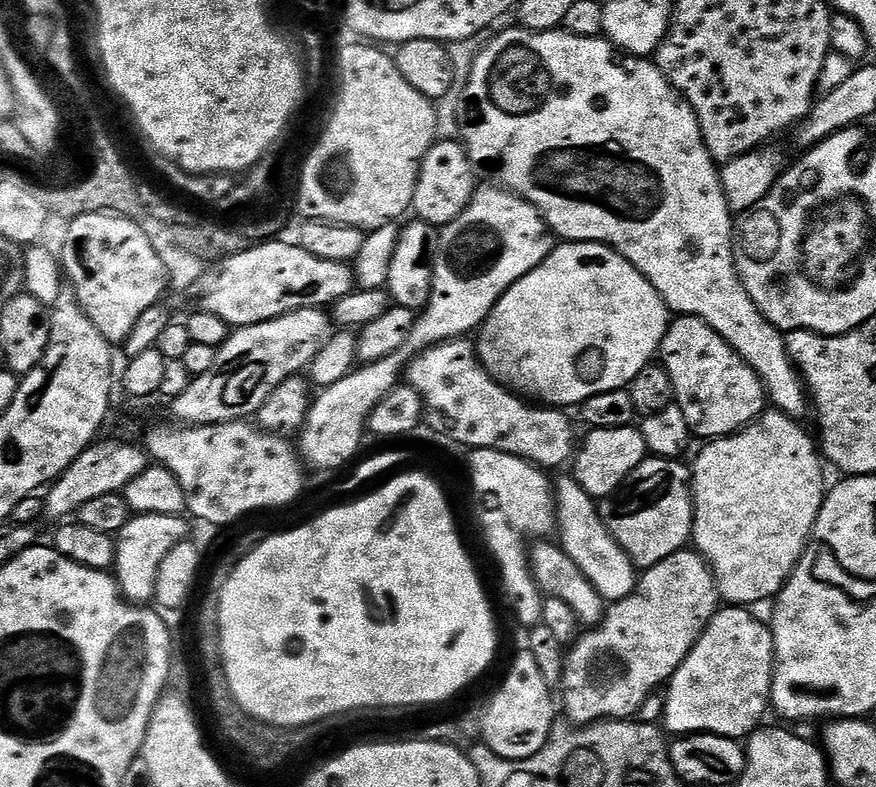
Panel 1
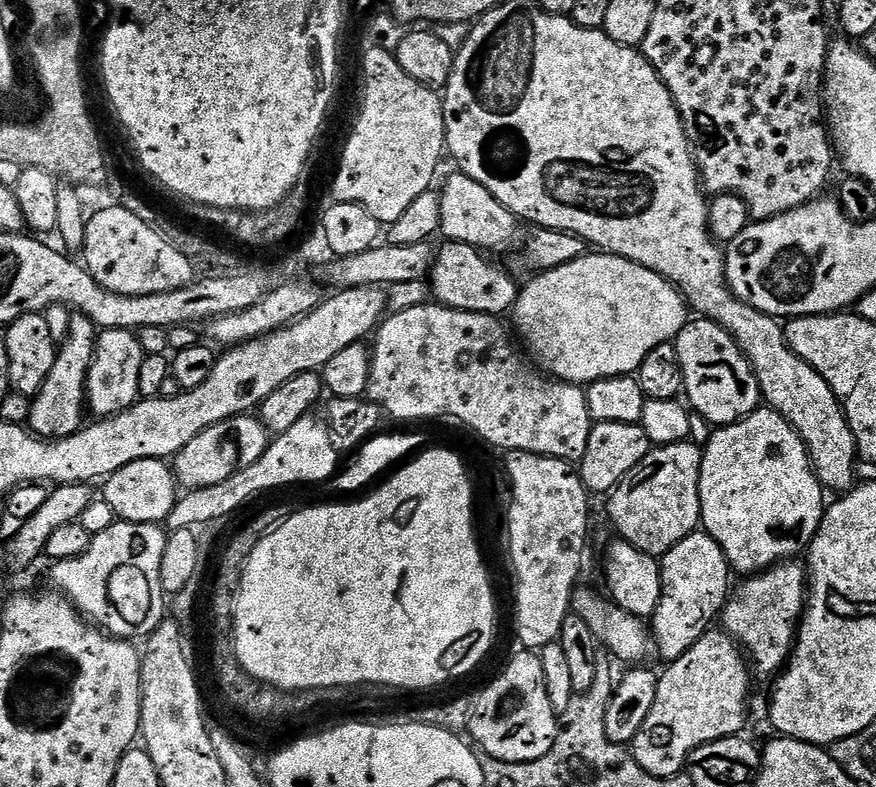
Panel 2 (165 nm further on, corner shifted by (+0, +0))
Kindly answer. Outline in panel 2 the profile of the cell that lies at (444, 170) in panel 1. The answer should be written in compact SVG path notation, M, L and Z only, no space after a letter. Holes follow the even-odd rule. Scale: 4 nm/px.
M453 171L453 176L439 189L442 202L442 222L439 235L445 241L454 244L469 244L481 250L488 248L504 248L516 236L518 218L513 212L508 212L486 186L474 182L474 178L463 172Z

